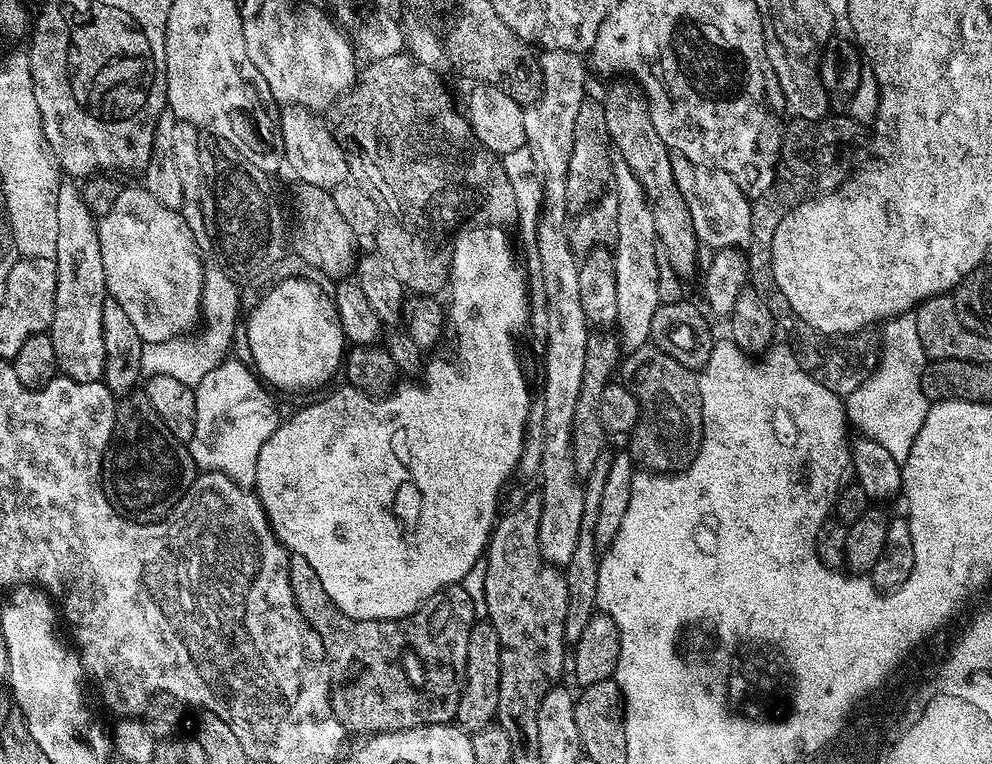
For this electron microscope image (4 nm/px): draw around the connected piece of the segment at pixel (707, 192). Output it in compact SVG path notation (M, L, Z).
M672 152L671 158L674 182L678 182L682 198L686 198L686 206L690 210L701 245L708 247L709 244L712 250L747 245L751 238L752 200L738 186L738 182L734 182L730 174L702 168L699 164L690 162L690 158L686 158L686 154L681 152Z

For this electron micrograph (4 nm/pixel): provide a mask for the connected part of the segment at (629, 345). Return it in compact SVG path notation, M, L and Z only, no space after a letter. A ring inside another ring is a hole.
M619 158L613 159L614 178L618 190L618 230L614 241L616 285L618 286L618 343L625 353L633 354L651 341L654 314L660 309L658 298L658 241L654 230L654 214L644 197L638 178Z

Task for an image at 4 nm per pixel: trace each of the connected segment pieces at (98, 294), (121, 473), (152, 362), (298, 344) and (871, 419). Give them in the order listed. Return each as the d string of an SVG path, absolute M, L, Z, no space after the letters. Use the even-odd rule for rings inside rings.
M72 178L61 179L58 186L58 246L54 253L56 261L56 297L54 298L54 318L50 335L54 342L56 367L63 375L74 382L94 382L104 375L106 346L104 345L104 327L102 326L102 306L108 296L102 253L99 249L98 220L86 210L77 181Z
M137 390L131 392L130 395L123 397L116 405L116 429L112 432L112 442L110 445L110 451L107 453L104 461L104 470L102 473L102 483L104 486L104 493L106 498L115 506L117 512L124 517L125 520L132 520L135 524L160 524L165 519L164 515L175 506L181 499L182 501L187 497L190 486L196 481L198 475L198 469L194 458L190 454L187 443L180 441L175 437L174 433L167 428L166 422L159 417L158 411L154 408L154 404L148 397L147 391Z
M208 262L204 267L204 281L201 282L201 296L199 307L199 319L204 320L204 325L200 328L197 336L191 334L181 334L173 337L171 340L158 342L157 344L145 343L142 350L142 373L145 377L156 375L168 375L170 378L176 378L191 386L199 384L210 370L217 368L221 362L229 355L228 347L232 344L232 339L236 336L236 319L242 316L240 311L240 288L230 277L220 269L219 264Z
M296 276L290 277L289 280L278 281L273 288L269 287L265 291L262 302L247 315L246 320L248 320L248 348L252 351L251 363L265 385L273 389L281 388L284 392L308 392L311 388L322 387L339 368L341 371L342 361L346 356L346 341L342 322L338 318L336 302L314 281L299 280Z
M919 338L896 340L896 344L880 344L880 360L869 373L858 390L847 393L845 417L849 425L865 439L878 442L885 447L894 460L904 462L909 456L919 430L926 420L930 407L921 378L928 363Z

